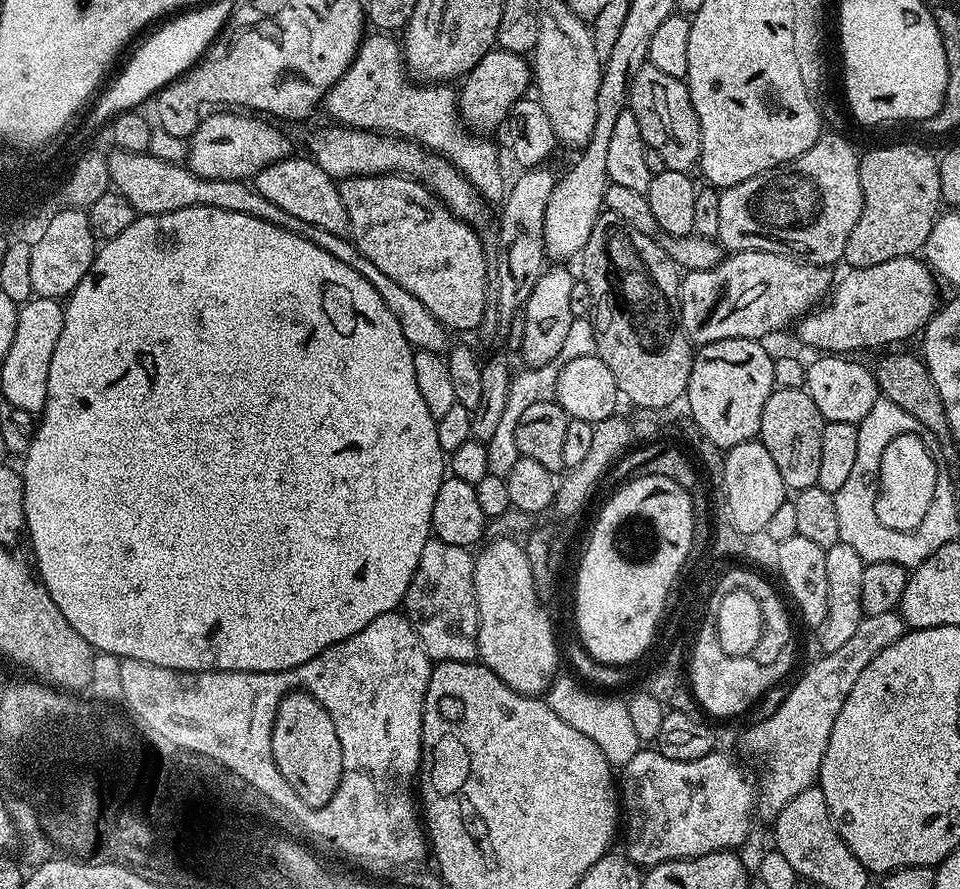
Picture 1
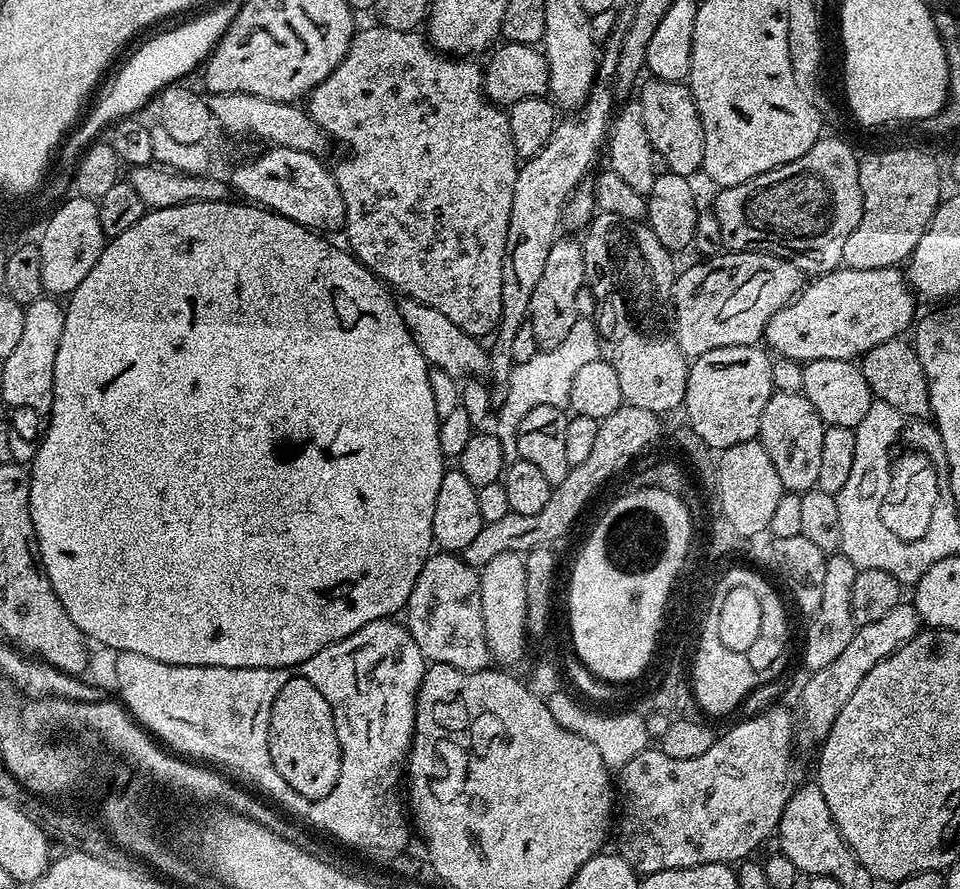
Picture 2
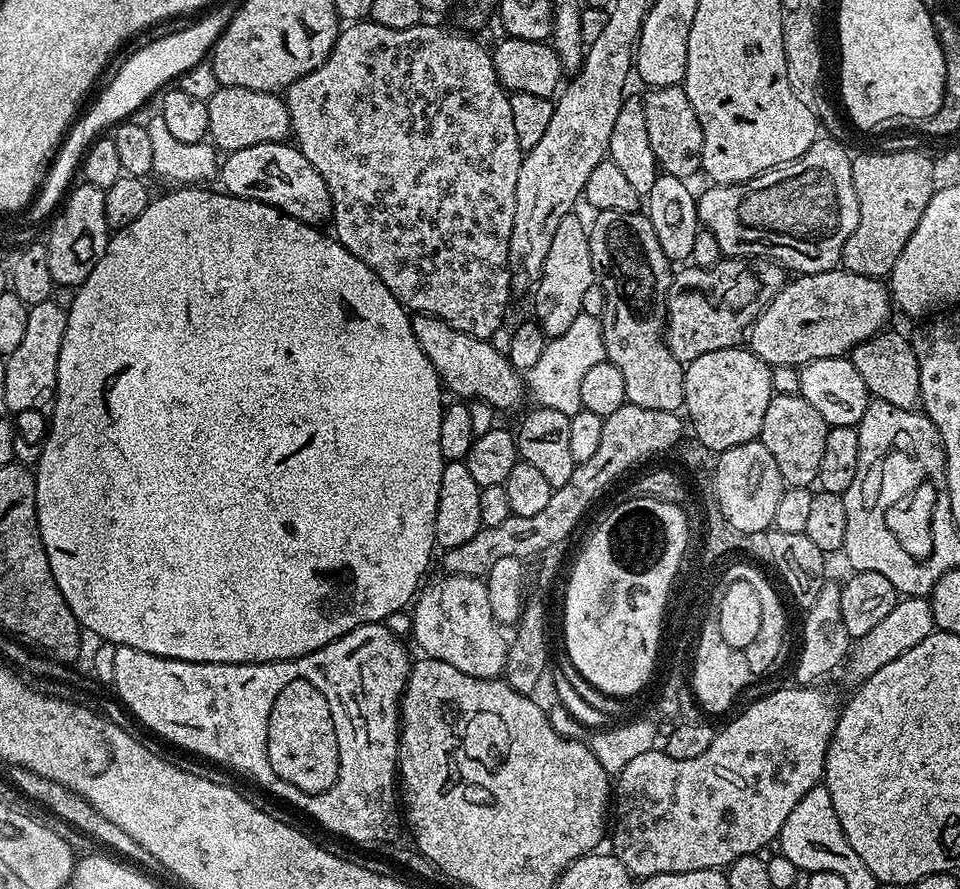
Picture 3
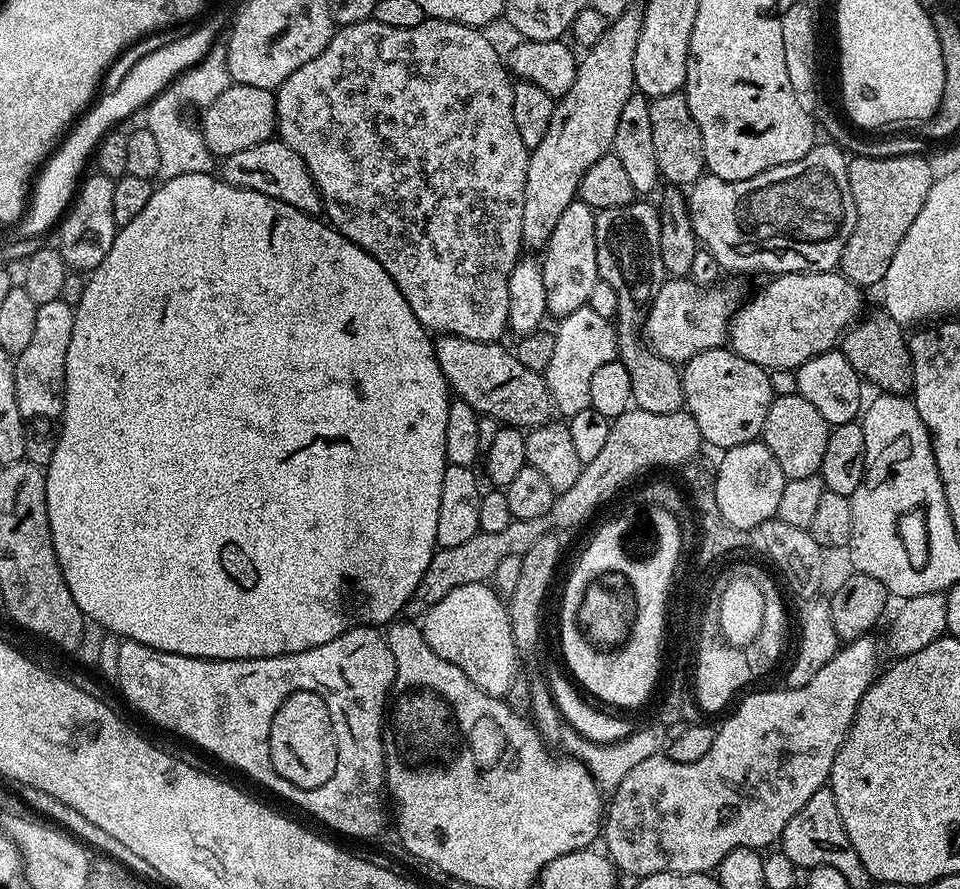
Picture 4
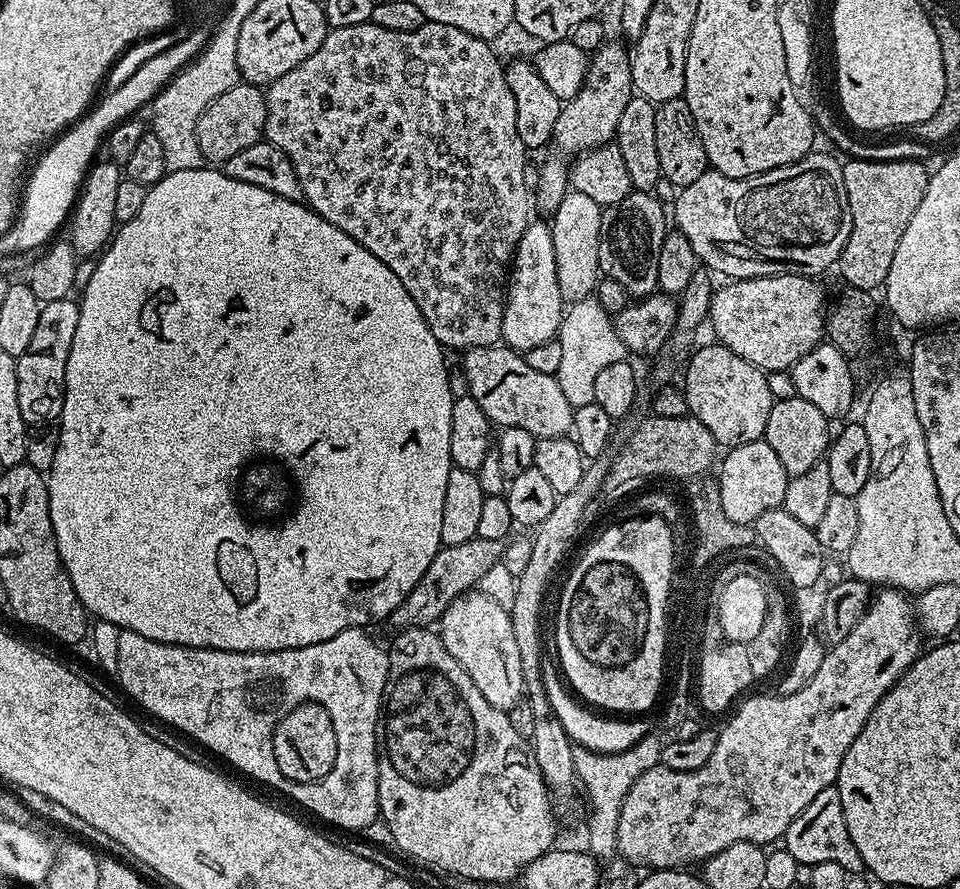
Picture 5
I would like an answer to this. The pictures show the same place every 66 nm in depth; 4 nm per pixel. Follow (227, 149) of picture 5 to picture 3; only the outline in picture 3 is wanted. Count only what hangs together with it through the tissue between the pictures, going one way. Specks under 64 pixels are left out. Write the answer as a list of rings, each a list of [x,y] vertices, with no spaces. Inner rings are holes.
[[[220,86],[206,102],[206,108],[211,143],[224,154],[246,150],[246,146],[279,144],[292,136],[292,123],[285,97],[274,92]]]

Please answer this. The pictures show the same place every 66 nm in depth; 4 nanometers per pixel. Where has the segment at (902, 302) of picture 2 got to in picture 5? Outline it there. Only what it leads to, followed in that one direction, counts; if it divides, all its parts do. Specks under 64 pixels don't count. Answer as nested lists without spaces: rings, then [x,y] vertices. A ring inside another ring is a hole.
[[[755,276],[749,280],[728,282],[725,288],[717,287],[712,293],[712,305],[708,311],[710,328],[716,331],[715,339],[724,344],[738,358],[746,358],[765,374],[786,372],[799,362],[810,350],[814,350],[826,336],[830,311],[830,296],[824,293],[819,279],[811,276]]]

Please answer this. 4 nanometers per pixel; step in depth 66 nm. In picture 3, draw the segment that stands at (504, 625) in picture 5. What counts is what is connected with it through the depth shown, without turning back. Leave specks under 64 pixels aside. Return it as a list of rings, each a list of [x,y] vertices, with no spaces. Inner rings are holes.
[[[444,574],[441,575],[441,580],[429,579],[427,583],[421,587],[418,595],[415,597],[414,603],[410,608],[410,615],[412,617],[412,630],[410,633],[411,639],[416,639],[416,644],[421,648],[423,655],[429,660],[441,660],[442,662],[450,662],[450,666],[454,666],[454,670],[462,670],[462,674],[470,674],[474,678],[482,678],[483,680],[497,679],[505,671],[505,664],[507,662],[507,654],[509,641],[502,633],[502,626],[494,618],[494,610],[490,610],[490,594],[488,593],[488,585],[479,576],[461,576],[459,574]]]

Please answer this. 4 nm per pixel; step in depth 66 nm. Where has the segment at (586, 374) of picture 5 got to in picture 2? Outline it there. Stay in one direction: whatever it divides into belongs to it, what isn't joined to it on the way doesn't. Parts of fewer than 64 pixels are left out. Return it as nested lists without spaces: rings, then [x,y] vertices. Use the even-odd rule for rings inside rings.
[[[579,317],[574,322],[573,329],[566,334],[564,342],[554,348],[538,350],[530,360],[513,365],[508,379],[506,398],[498,406],[492,426],[492,431],[502,445],[505,463],[509,464],[519,459],[517,454],[518,425],[523,418],[526,418],[526,414],[534,406],[548,405],[565,409],[569,405],[570,389],[579,368],[599,359],[599,356],[600,336],[597,334],[595,321],[589,317]]]

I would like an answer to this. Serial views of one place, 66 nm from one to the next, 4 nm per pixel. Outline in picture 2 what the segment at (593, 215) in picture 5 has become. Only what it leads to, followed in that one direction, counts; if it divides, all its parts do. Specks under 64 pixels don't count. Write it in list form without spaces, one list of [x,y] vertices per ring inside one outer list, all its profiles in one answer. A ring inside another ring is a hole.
[[[557,238],[554,246],[550,246],[550,258],[546,258],[542,278],[538,278],[538,286],[534,286],[534,298],[530,298],[526,317],[526,322],[533,328],[537,349],[554,348],[566,340],[566,334],[573,329],[574,322],[578,319],[574,310],[574,297],[585,284],[584,249],[581,241]]]

